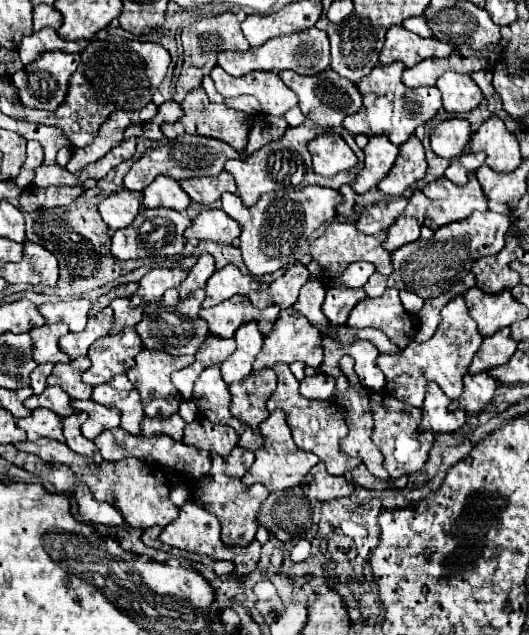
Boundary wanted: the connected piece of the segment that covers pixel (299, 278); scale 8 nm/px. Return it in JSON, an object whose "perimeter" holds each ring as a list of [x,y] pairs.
{"perimeter":[[[303,263],[291,265],[281,277],[277,277],[267,291],[251,291],[249,301],[257,309],[265,309],[267,305],[277,305],[281,309],[287,309],[295,305],[295,297],[299,295],[299,289],[309,279],[309,271]]]}

